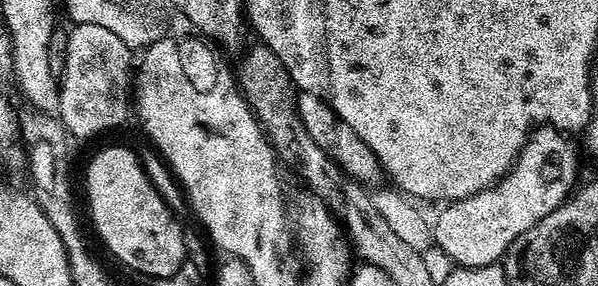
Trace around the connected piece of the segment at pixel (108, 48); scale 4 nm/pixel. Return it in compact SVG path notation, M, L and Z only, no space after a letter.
M81 23L69 31L67 63L59 82L58 117L73 137L89 138L121 125L131 112L132 49L103 26Z

